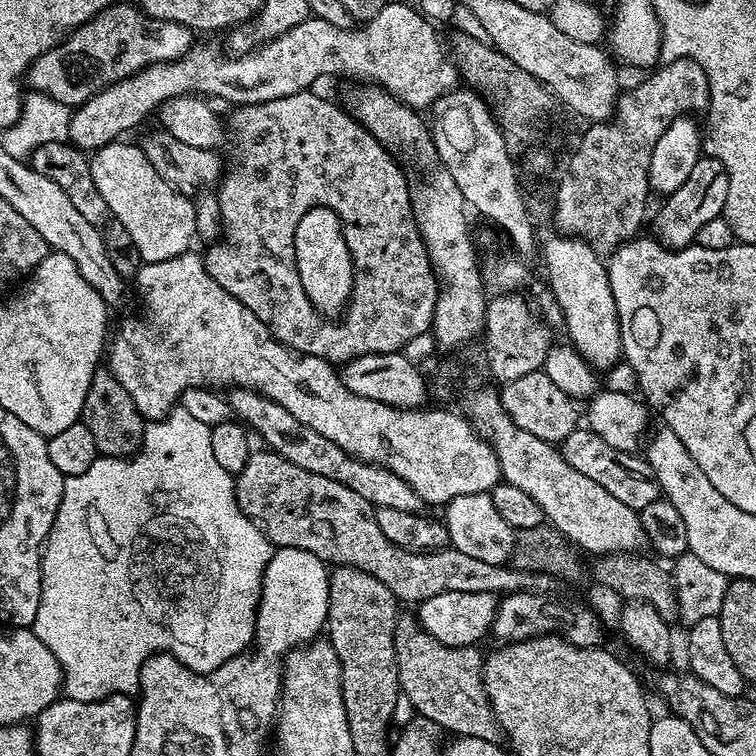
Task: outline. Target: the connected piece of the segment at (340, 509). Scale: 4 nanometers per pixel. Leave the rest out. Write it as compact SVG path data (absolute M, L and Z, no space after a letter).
M271 450L253 451L252 457L242 466L240 472L235 473L236 501L256 525L266 534L268 541L276 548L297 548L306 550L323 560L325 565L342 568L357 568L369 572L390 594L394 594L397 601L404 600L412 606L419 606L426 598L435 598L437 594L501 594L510 592L542 592L555 593L558 581L550 574L528 573L509 566L508 564L495 564L494 562L481 562L478 558L470 558L462 554L462 550L454 547L438 548L431 552L413 552L410 548L398 546L386 538L382 526L378 526L376 508L362 494L354 494L350 486L342 486L342 482L334 482L332 478L322 478L322 474L310 474L310 470L302 470L302 466L294 466L286 458Z

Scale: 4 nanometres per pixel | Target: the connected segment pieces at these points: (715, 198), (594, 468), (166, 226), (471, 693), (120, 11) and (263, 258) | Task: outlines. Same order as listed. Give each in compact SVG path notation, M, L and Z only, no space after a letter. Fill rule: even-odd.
M704 154L698 162L694 162L694 170L686 177L686 182L678 186L669 196L663 197L660 209L656 212L655 239L665 248L687 248L695 241L696 234L706 222L722 215L726 202L726 186L728 175L726 166L718 162L718 158Z
M576 427L558 447L566 462L574 466L574 470L579 470L582 474L586 474L586 478L598 482L598 486L614 494L614 498L626 502L626 506L639 510L650 506L650 502L661 499L660 484L656 481L654 470L650 470L647 459L640 454L616 450L589 427Z
M126 140L110 141L95 152L89 159L91 178L94 180L98 192L105 199L107 208L115 223L130 234L131 241L139 252L143 263L166 261L169 258L181 256L189 251L192 242L196 240L196 213L197 205L187 194L170 186L164 178L158 176L154 166L150 165L149 159L137 143L126 143Z
M404 614L399 615L395 624L395 657L398 658L398 674L399 674L399 684L401 688L401 695L410 702L411 706L421 714L419 716L424 719L427 723L435 724L439 729L444 730L446 728L448 731L452 732L451 735L454 736L466 736L466 737L480 737L483 741L494 741L499 743L503 739L503 732L500 729L500 724L497 722L496 715L493 712L493 707L490 706L489 696L486 694L484 676L483 676L483 661L484 656L480 648L472 645L470 647L450 647L438 642L436 638L425 631L420 623L419 619L415 616L404 616Z
M114 2L109 8L99 12L92 19L85 21L79 28L71 34L65 35L60 43L55 44L47 52L41 53L31 68L26 73L26 80L32 83L31 87L37 92L44 92L50 98L54 98L59 104L75 106L84 103L85 93L80 93L76 87L80 80L87 76L92 76L96 72L97 85L103 86L113 84L115 80L125 80L128 76L133 76L136 72L148 68L152 64L163 64L165 60L177 60L179 56L184 56L194 43L193 29L178 22L166 22L153 16L145 14L141 8L137 8L135 3L120 4Z
M309 90L298 94L290 94L284 98L274 98L270 102L242 104L231 109L232 117L226 120L226 128L230 133L230 142L232 138L232 161L229 164L227 161L226 171L223 173L218 185L219 191L221 190L218 203L222 217L222 232L225 237L228 235L228 244L222 244L223 242L213 243L209 247L212 249L206 254L203 253L202 259L210 278L214 278L214 282L218 282L218 286L222 286L222 290L226 290L226 294L238 298L238 302L242 302L242 306L249 308L267 326L274 339L282 342L287 348L291 348L293 352L299 352L301 356L317 356L327 360L333 366L340 366L347 361L366 354L404 350L412 338L427 333L432 327L436 300L440 297L442 284L434 271L434 265L428 256L428 248L424 244L422 234L416 225L416 218L412 209L410 183L408 184L407 178L404 177L403 170L396 165L396 160L392 157L395 155L380 144L378 138L374 138L374 134L370 134L365 130L353 118L351 111L344 109L343 112L338 105L331 104L326 97L315 96L314 93L315 91ZM312 207L329 207L330 210L336 211L340 216L355 268L355 283L359 285L358 298L360 294L360 301L357 302L356 308L360 312L345 311L342 318L337 320L325 318L316 311L315 306L311 304L310 298L307 297L306 292L303 290L302 279L299 278L295 266L295 231L302 216Z

